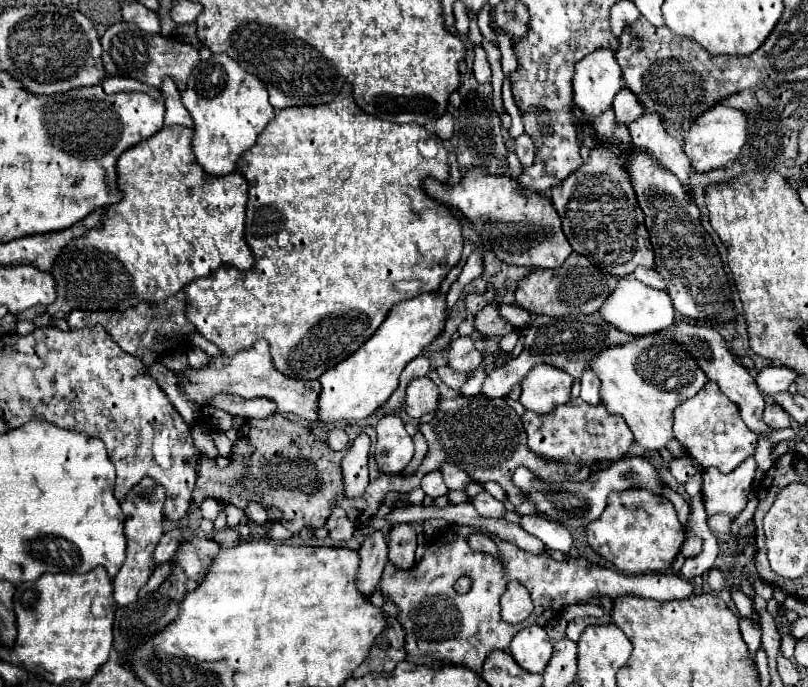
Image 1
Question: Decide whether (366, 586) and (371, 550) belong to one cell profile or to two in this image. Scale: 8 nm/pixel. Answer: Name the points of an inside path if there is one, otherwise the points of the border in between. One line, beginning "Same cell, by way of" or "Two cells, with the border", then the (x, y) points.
Same cell, by way of (367, 567)

